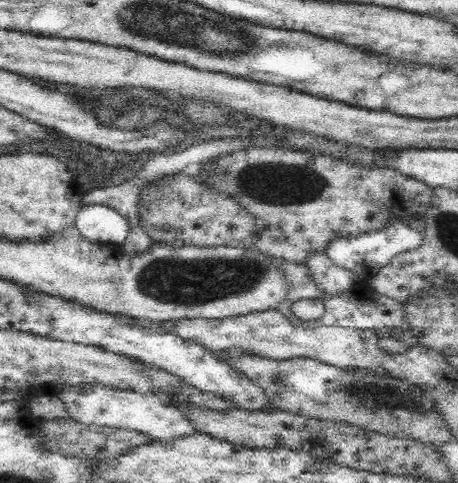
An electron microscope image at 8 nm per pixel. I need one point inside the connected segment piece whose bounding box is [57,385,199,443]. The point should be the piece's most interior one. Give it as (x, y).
(147, 414)

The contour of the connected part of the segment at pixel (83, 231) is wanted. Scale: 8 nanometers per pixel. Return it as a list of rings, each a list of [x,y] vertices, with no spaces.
[[[103,202],[85,204],[76,214],[76,228],[79,233],[94,243],[122,244],[127,235],[128,221]]]

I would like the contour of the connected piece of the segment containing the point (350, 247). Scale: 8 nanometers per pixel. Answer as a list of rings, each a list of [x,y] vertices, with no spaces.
[[[392,220],[388,228],[380,230],[380,232],[370,232],[370,234],[360,234],[352,238],[332,238],[326,256],[329,260],[334,261],[338,266],[344,267],[346,270],[352,272],[359,277],[374,278],[378,271],[387,264],[392,262],[392,258],[396,258],[398,254],[416,250],[424,244],[424,234],[418,230],[412,230],[409,226],[399,222],[399,220]]]

